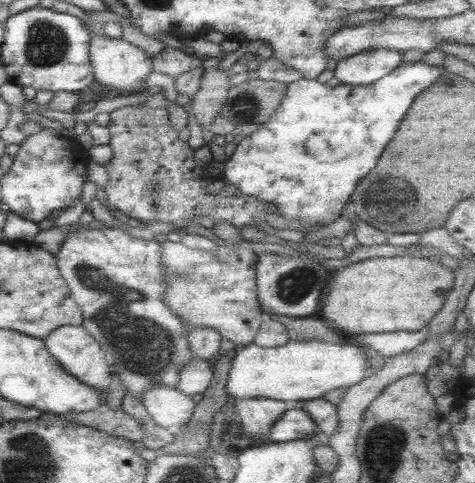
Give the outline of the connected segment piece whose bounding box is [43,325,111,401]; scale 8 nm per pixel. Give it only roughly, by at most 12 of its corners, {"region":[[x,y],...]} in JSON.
{"region":[[82,325],[44,338],[68,374],[106,400],[111,364]]}

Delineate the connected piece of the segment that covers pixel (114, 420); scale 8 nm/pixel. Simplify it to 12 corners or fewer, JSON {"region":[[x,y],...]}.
{"region":[[101,403],[98,410],[61,415],[138,444],[143,430],[124,411]]}

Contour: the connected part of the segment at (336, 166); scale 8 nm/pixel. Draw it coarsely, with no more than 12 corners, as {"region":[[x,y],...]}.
{"region":[[444,67],[302,77],[221,177],[333,224]]}

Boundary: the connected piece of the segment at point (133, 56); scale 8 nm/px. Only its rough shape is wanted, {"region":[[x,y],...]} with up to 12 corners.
{"region":[[91,28],[95,82],[121,95],[140,90],[151,57]]}

